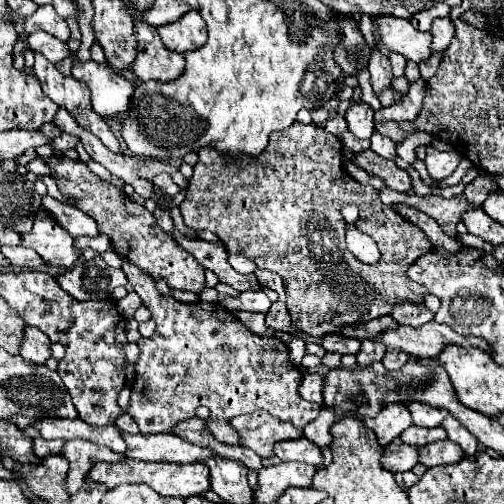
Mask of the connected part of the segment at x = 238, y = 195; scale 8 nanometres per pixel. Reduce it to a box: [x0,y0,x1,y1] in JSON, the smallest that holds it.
[179,122,433,336]

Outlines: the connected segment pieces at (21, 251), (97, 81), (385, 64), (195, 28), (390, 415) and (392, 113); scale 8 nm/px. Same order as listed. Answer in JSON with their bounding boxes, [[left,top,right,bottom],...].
[[1,246,45,270],[69,54,133,118],[369,50,393,96],[157,10,207,54],[363,404,411,448],[375,80,425,122]]

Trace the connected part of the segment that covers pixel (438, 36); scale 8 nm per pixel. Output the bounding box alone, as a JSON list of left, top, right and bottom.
[431,18,455,52]

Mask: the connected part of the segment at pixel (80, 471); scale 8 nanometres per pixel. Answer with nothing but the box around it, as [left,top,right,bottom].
[61,440,125,494]

